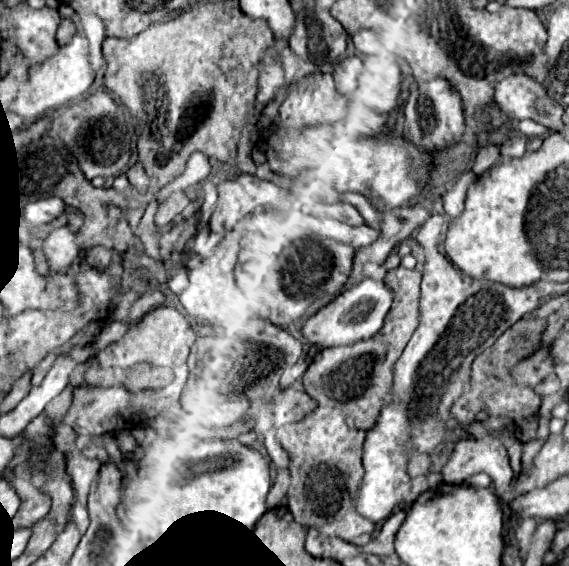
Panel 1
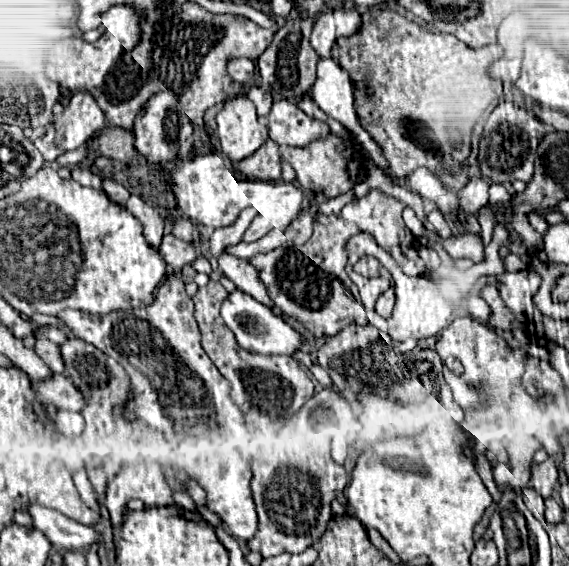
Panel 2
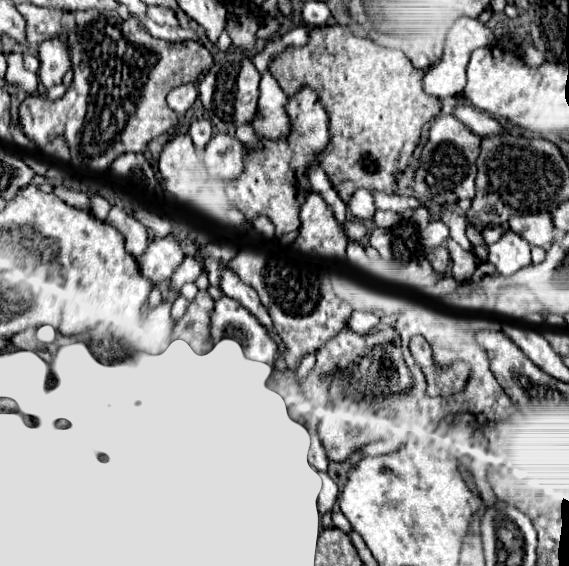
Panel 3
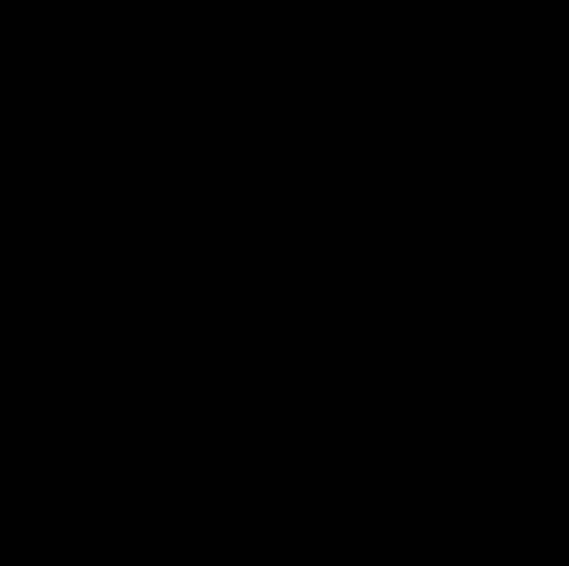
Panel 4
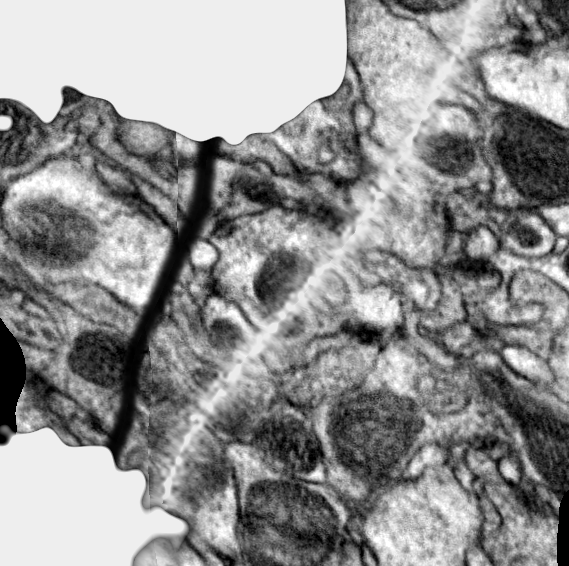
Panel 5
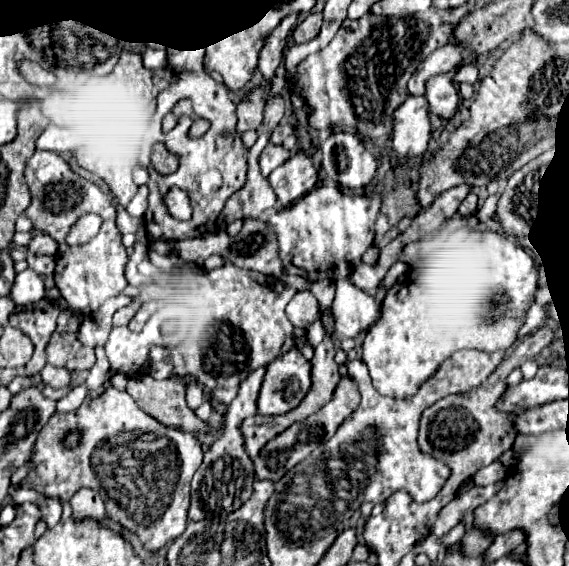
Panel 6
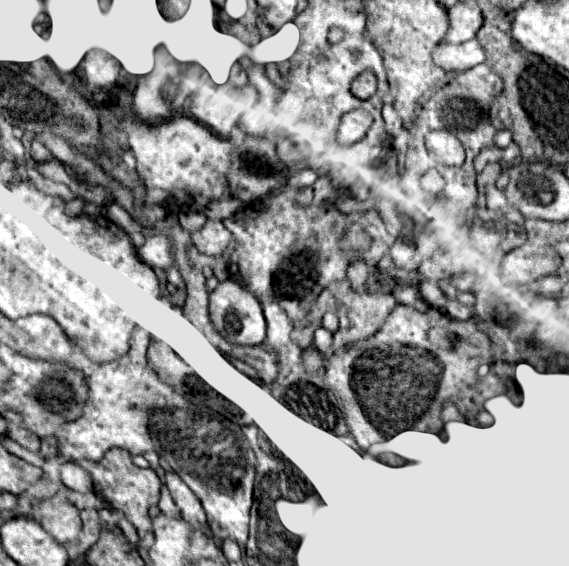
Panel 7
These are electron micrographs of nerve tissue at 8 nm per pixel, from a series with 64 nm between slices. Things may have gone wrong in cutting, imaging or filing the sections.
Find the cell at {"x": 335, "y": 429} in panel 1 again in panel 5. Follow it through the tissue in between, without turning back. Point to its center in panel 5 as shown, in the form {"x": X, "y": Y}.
{"x": 292, "y": 558}

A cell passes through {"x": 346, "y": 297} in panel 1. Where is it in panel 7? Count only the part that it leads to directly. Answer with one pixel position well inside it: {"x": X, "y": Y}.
{"x": 237, "y": 318}

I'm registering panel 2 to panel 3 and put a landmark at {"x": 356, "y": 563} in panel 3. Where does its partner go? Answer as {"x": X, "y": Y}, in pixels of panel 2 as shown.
{"x": 368, "y": 552}

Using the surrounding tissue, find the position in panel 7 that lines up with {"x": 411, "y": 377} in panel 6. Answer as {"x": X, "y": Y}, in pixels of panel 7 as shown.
{"x": 94, "y": 337}

